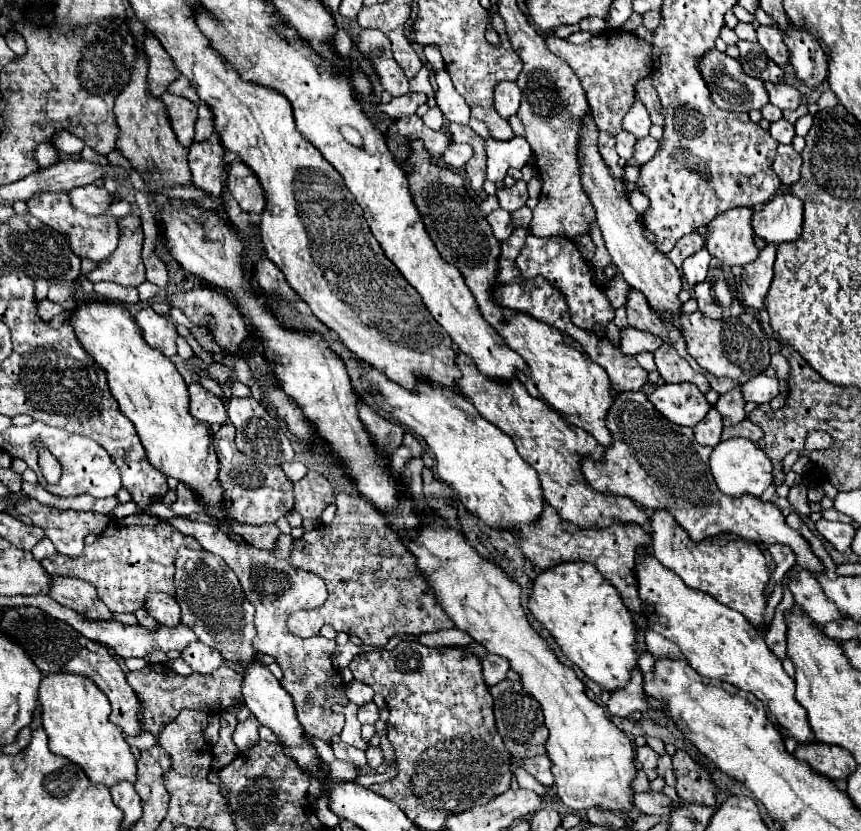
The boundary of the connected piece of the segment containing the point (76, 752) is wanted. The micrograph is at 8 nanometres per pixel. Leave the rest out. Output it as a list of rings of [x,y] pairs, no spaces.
[[[58,674],[44,676],[38,690],[42,724],[50,740],[50,750],[82,766],[92,782],[112,786],[128,780],[136,782],[136,758],[124,740],[124,732],[110,722],[110,702],[104,692],[86,676]]]

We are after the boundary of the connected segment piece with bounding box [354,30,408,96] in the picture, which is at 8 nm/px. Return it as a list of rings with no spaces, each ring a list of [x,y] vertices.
[[[362,30],[354,40],[358,52],[372,62],[374,72],[386,92],[392,96],[404,96],[408,92],[408,78],[392,56],[390,40],[378,30]]]

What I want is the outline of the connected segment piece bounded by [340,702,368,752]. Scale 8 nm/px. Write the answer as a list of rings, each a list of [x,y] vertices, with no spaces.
[[[352,702],[344,708],[346,726],[340,732],[340,740],[346,742],[346,744],[350,744],[350,746],[354,746],[354,748],[358,748],[358,750],[364,750],[366,752],[368,750],[368,744],[360,736],[360,722],[356,720],[356,710],[358,710],[358,706],[352,704]]]

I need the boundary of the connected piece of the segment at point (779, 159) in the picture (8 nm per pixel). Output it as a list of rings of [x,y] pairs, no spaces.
[[[778,146],[778,154],[774,160],[774,172],[778,174],[784,186],[794,184],[800,178],[800,164],[802,156],[792,146]]]

